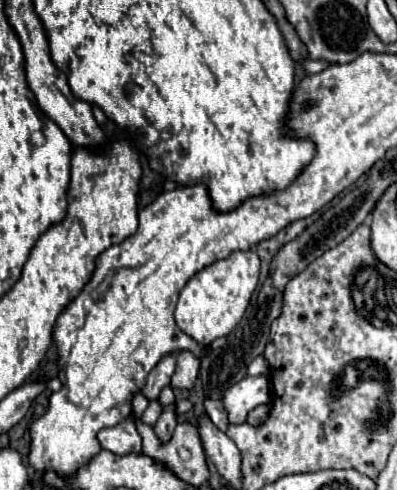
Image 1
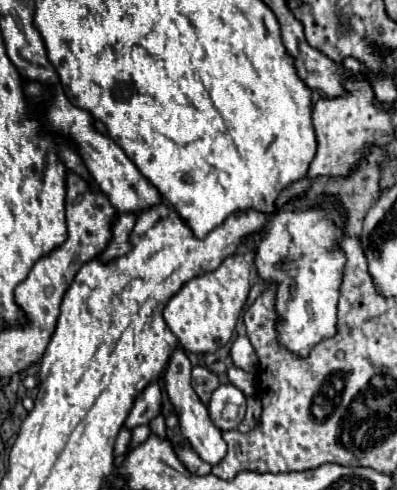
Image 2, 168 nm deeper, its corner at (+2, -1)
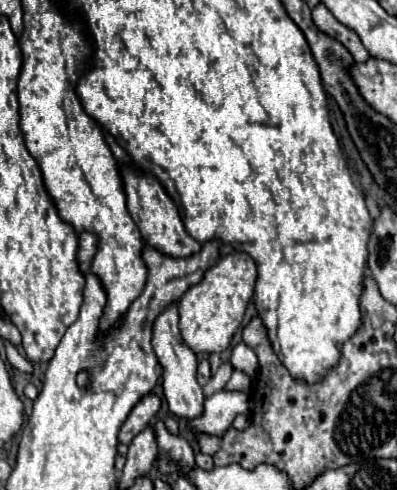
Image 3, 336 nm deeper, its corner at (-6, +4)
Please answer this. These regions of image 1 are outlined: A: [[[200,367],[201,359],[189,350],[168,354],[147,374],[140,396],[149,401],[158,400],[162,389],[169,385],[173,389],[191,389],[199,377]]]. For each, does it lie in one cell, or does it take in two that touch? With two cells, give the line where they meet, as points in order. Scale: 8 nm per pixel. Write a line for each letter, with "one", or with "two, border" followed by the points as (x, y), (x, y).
A: two, border (175, 354), (175, 368), (170, 384)

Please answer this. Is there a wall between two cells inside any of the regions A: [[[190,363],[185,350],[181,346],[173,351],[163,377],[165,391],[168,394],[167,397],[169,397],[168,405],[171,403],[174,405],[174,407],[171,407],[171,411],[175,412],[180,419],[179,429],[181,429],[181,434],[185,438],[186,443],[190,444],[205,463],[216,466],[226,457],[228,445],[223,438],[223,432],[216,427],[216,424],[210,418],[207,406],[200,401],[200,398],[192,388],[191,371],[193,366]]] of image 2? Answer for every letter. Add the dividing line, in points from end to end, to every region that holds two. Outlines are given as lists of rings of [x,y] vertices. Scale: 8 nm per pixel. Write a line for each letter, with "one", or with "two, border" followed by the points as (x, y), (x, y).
A: one

